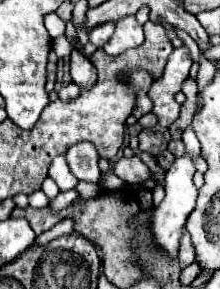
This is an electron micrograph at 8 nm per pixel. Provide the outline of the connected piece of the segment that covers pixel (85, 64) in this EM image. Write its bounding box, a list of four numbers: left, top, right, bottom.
[71,49,97,89]

